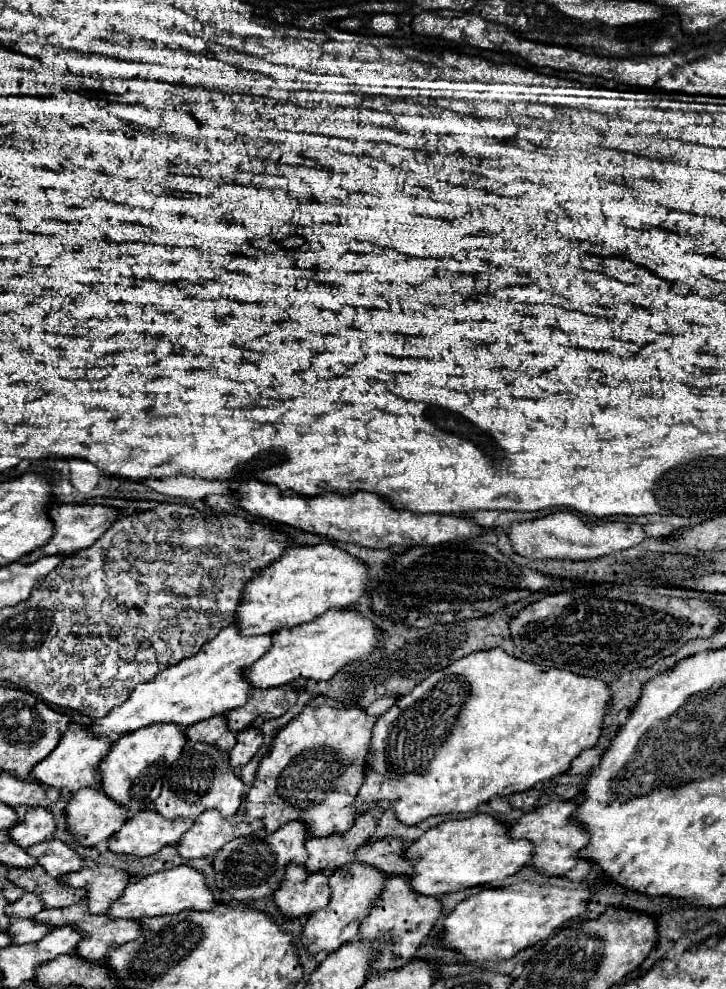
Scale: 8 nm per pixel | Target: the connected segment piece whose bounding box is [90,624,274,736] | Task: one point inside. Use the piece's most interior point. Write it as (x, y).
(212, 681)

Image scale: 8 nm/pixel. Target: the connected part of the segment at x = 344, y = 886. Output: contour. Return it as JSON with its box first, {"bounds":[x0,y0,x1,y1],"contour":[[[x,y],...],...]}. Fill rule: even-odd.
{"bounds":[304,862,388,954],"contour":[[[350,862],[350,864],[344,864],[342,868],[336,868],[328,880],[332,888],[330,904],[322,910],[316,910],[310,916],[310,920],[304,924],[304,946],[308,954],[334,952],[344,942],[356,940],[360,932],[360,922],[378,906],[386,880],[388,880],[388,874],[364,862]]]}

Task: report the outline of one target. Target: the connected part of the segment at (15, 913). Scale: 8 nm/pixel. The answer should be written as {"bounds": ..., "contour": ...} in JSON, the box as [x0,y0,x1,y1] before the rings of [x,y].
{"bounds":[6,892,52,944],"contour":[[[26,892],[20,900],[16,900],[6,908],[6,914],[10,916],[8,932],[12,934],[14,944],[38,942],[52,932],[52,926],[34,920],[36,914],[42,910],[44,910],[44,904],[40,902],[40,896],[32,892]]]}

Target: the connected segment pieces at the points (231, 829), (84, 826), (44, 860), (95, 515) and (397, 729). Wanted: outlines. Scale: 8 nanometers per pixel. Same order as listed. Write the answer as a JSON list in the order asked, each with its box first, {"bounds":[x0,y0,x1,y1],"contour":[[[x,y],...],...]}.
[{"bounds":[178,810,264,860],"contour":[[[206,810],[194,822],[194,826],[180,838],[178,854],[186,860],[214,856],[224,844],[238,836],[250,836],[264,828],[262,820],[244,824],[238,820],[226,820],[218,810]]]},{"bounds":[66,788,128,846],"contour":[[[100,788],[78,790],[66,806],[68,828],[82,846],[108,840],[128,820],[128,810]]]},{"bounds":[28,838,86,878],"contour":[[[56,838],[30,846],[28,852],[44,866],[44,870],[48,870],[48,874],[52,874],[52,878],[62,878],[64,874],[78,872],[86,866],[86,860],[74,848]]]},{"bounds":[22,504,120,562],"contour":[[[54,504],[50,508],[50,516],[56,524],[56,534],[52,536],[52,540],[48,544],[44,544],[42,548],[34,550],[32,554],[28,554],[26,558],[22,558],[22,562],[36,562],[36,558],[48,556],[48,554],[74,554],[78,550],[84,550],[88,546],[92,546],[102,534],[104,530],[116,522],[116,518],[120,518],[120,510],[116,510],[114,506],[102,506],[102,504]]]},{"bounds":[360,648,612,824],"contour":[[[492,648],[484,652],[470,654],[468,658],[460,658],[448,668],[430,674],[426,680],[422,680],[410,694],[402,696],[386,714],[382,714],[374,726],[374,738],[372,738],[372,750],[368,754],[368,770],[366,770],[366,784],[360,788],[362,800],[392,800],[392,808],[396,810],[398,820],[404,824],[418,824],[430,816],[436,814],[452,814],[452,812],[474,812],[480,804],[488,802],[494,796],[510,796],[514,792],[526,792],[534,788],[538,782],[550,780],[558,774],[564,774],[570,766],[570,762],[586,748],[596,746],[598,738],[602,736],[604,728],[604,716],[610,708],[612,690],[606,686],[606,682],[590,676],[580,676],[562,668],[544,668],[536,662],[526,662],[520,658],[510,656],[502,648]]]}]

